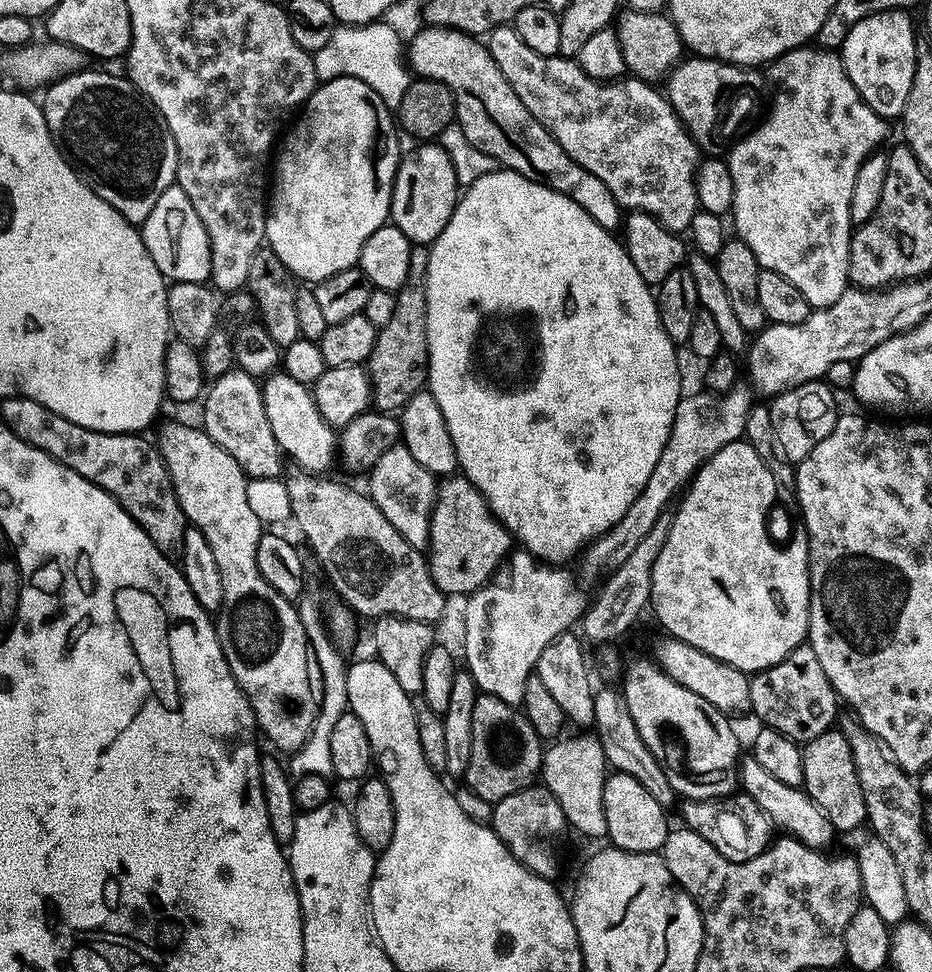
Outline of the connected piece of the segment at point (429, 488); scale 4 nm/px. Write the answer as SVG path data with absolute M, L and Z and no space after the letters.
M401 442L395 444L367 473L368 488L367 495L371 496L374 506L386 514L386 522L410 542L410 546L421 550L427 549L428 539L431 536L430 524L432 511L436 505L436 490L438 487L437 477L432 475L426 466L421 466L410 454L410 450Z

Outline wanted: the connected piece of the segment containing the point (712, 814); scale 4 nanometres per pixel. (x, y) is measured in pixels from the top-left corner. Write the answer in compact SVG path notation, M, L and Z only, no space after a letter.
M733 794L723 800L684 800L682 806L683 823L702 834L702 838L706 838L706 842L710 842L710 846L714 846L714 850L730 862L741 864L750 858L758 858L758 854L766 851L774 839L774 829L768 815L758 806L758 802L743 794Z

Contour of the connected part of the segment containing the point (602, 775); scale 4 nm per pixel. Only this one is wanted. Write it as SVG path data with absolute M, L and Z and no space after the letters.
M595 735L564 739L557 739L545 747L539 779L543 787L548 788L554 798L558 798L558 806L562 806L562 814L566 814L568 827L573 833L581 832L592 840L603 841L608 831L606 810L602 806L602 790L610 775L609 762Z

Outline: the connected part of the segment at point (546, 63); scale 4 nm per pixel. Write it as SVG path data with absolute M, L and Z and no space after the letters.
M515 27L489 32L486 43L498 70L522 98L522 106L546 126L562 150L594 178L606 182L621 209L645 212L671 232L684 234L700 208L696 197L697 141L670 106L667 95L649 81L635 78L602 81L590 78L575 59L537 54L518 38Z

